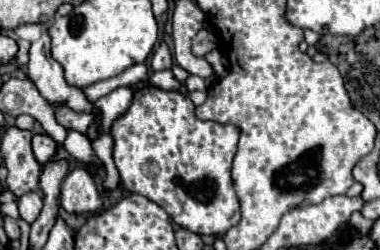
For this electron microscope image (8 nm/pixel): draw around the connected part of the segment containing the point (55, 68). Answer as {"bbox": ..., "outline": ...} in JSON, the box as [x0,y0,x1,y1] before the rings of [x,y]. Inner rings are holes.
{"bbox":[28,32,100,140],"outline":[[[48,32],[42,34],[40,40],[32,42],[30,48],[30,60],[28,60],[28,76],[40,90],[40,94],[54,106],[64,104],[66,108],[78,112],[78,114],[94,114],[94,122],[88,126],[88,138],[94,140],[100,128],[100,110],[90,102],[84,94],[84,90],[78,90],[76,86],[70,86],[64,78],[62,66],[50,56],[50,36]]]}

